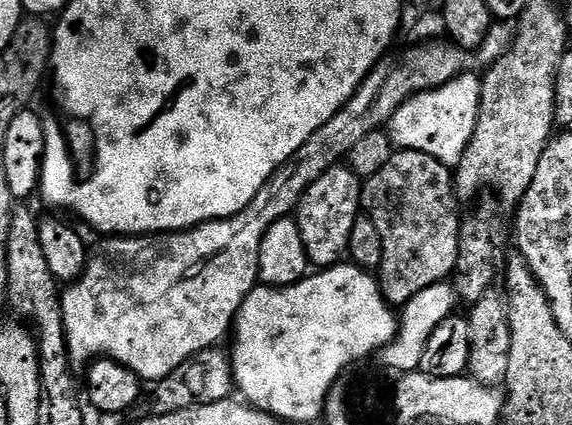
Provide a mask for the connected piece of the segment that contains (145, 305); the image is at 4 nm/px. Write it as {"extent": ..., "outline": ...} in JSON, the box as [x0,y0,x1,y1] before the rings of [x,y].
{"extent":[61,22,514,381],"outline":[[[494,22],[489,28],[489,32],[485,35],[485,40],[482,41],[477,50],[474,52],[465,51],[463,48],[454,45],[449,41],[421,41],[418,47],[409,47],[402,55],[393,55],[394,53],[386,54],[384,59],[379,60],[373,67],[372,73],[365,78],[359,85],[359,89],[347,101],[347,105],[343,109],[339,109],[339,113],[335,113],[335,117],[331,117],[331,121],[327,121],[327,125],[323,125],[323,129],[319,129],[302,147],[294,153],[292,157],[285,162],[273,176],[266,181],[263,189],[259,189],[259,193],[255,193],[255,197],[242,209],[237,215],[232,215],[226,219],[213,219],[209,223],[200,223],[198,227],[191,227],[188,231],[175,231],[172,233],[162,233],[160,235],[147,235],[144,237],[105,237],[100,241],[101,244],[90,250],[89,260],[85,263],[85,271],[80,279],[75,283],[70,283],[64,288],[61,295],[61,312],[63,313],[63,325],[65,326],[65,340],[69,346],[69,358],[74,364],[88,364],[90,361],[104,357],[106,359],[114,359],[116,363],[121,363],[125,367],[132,369],[134,373],[141,378],[142,381],[156,381],[165,379],[175,369],[179,369],[179,365],[183,365],[188,359],[198,355],[199,352],[205,351],[208,347],[216,347],[222,341],[221,338],[230,334],[231,328],[234,326],[237,311],[243,305],[243,301],[248,295],[253,292],[253,288],[259,283],[259,245],[263,245],[263,237],[267,233],[267,229],[271,229],[271,225],[275,225],[275,221],[292,216],[297,210],[297,203],[303,197],[303,193],[313,184],[318,177],[323,173],[327,173],[327,169],[338,166],[349,154],[351,149],[355,149],[355,145],[359,145],[359,141],[363,141],[363,137],[367,137],[367,133],[372,131],[380,131],[389,122],[389,118],[395,114],[403,104],[412,95],[418,95],[424,91],[430,91],[436,87],[447,85],[447,81],[458,79],[461,75],[472,72],[474,70],[473,63],[480,69],[488,69],[494,63],[498,63],[505,54],[509,52],[509,45],[513,41],[514,32],[509,31],[504,22]]]}

